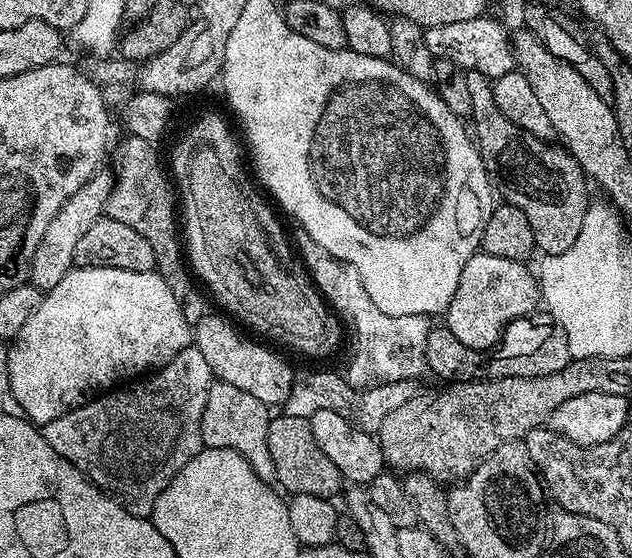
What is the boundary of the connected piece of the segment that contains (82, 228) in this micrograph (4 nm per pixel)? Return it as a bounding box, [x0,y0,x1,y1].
[30,172,114,291]

